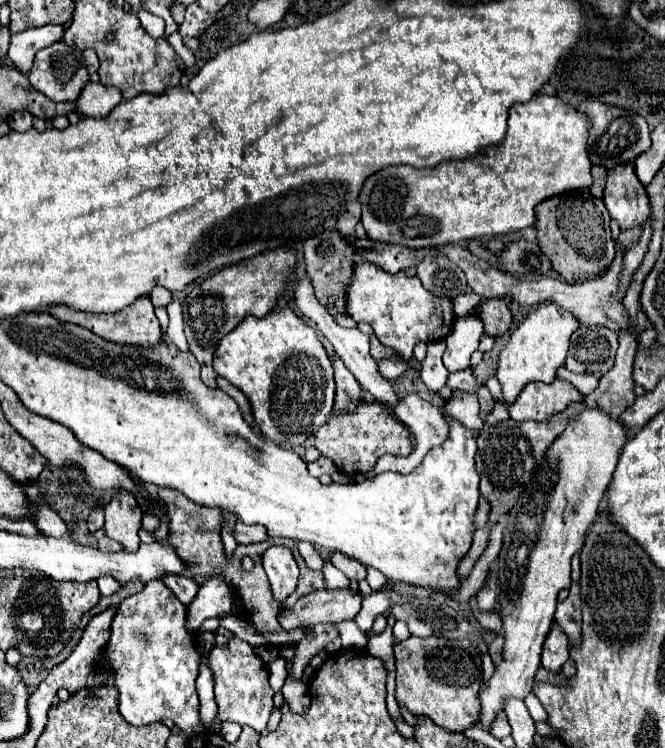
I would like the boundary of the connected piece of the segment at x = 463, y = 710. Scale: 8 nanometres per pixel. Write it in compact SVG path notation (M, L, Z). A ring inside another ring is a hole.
M414 638L394 644L396 656L396 700L414 716L426 716L436 726L450 732L462 732L474 726L480 714L480 682L482 664L476 646L468 640L444 638Z

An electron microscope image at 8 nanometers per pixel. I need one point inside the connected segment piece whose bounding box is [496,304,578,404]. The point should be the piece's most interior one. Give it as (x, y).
(537, 348)

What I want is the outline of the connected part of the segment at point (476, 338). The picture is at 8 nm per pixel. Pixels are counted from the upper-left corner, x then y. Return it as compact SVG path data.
M468 312L466 316L456 318L450 334L444 338L446 340L444 366L450 372L468 368L470 356L474 350L478 350L482 336L484 336L484 326L482 320L476 316L476 312Z

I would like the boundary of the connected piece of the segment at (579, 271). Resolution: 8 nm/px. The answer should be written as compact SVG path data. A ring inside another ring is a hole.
M590 190L568 192L540 202L536 206L536 228L542 252L568 284L576 284L580 276L602 276L616 256L608 210L602 200L590 194Z

